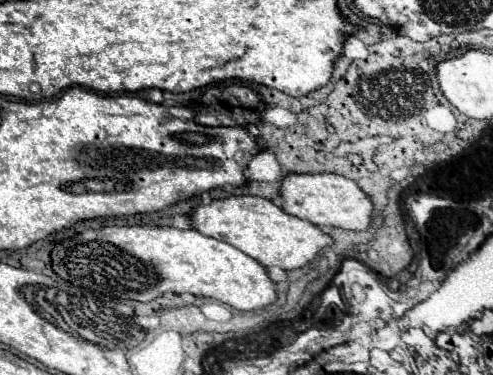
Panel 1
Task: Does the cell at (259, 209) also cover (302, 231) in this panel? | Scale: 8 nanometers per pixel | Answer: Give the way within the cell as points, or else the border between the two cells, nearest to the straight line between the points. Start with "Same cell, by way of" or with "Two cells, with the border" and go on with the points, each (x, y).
Same cell, by way of (276, 215)

